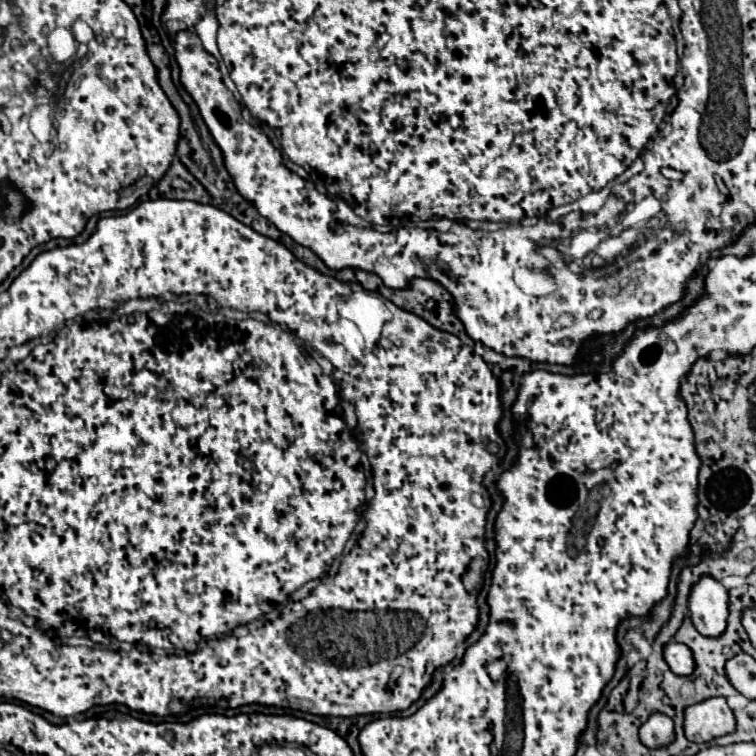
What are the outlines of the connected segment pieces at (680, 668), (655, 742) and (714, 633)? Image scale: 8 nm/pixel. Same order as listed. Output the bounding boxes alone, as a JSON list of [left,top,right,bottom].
[[665,643,693,675],[639,713,675,749],[689,575,729,637]]

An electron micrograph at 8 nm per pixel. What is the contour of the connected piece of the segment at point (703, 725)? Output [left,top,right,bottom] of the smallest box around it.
[685,697,735,743]

